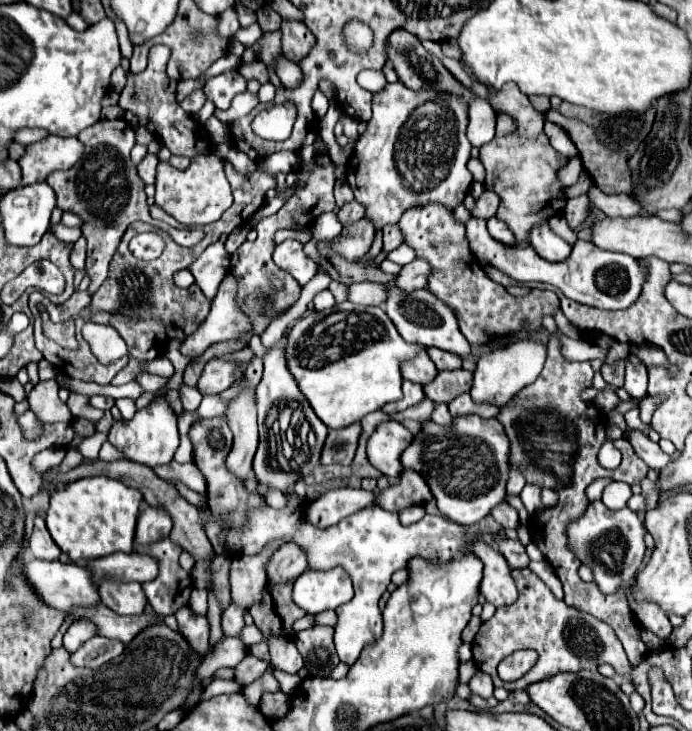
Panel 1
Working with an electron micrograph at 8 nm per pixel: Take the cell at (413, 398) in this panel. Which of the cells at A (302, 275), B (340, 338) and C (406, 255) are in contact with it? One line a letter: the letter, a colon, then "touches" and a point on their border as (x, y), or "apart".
A: apart
B: touches (396, 400)
C: apart

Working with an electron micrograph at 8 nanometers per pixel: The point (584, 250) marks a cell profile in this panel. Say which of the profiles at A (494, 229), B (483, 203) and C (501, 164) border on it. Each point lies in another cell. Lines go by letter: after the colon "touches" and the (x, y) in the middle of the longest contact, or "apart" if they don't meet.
A: touches (494, 238)
B: touches (479, 217)
C: touches (522, 246)

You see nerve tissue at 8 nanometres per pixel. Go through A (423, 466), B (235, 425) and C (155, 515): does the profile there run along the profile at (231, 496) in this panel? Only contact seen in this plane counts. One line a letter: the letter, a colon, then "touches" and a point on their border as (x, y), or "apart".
A: apart
B: touches (230, 450)
C: apart

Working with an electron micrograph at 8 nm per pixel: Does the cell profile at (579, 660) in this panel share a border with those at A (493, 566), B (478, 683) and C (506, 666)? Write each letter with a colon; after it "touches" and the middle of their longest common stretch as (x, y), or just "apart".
A: touches (517, 591)
B: touches (489, 676)
C: touches (513, 653)

